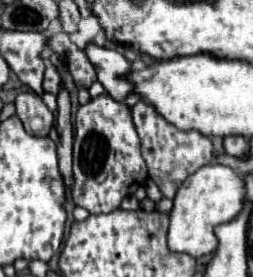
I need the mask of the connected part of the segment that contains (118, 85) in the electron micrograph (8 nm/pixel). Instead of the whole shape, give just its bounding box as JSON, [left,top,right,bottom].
[86,44,134,102]

